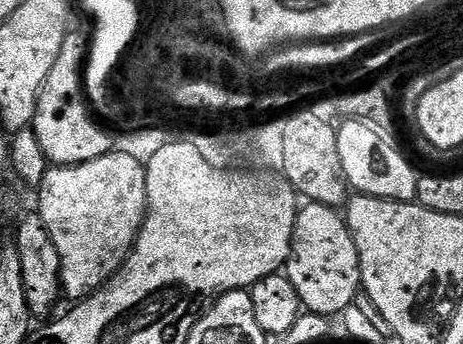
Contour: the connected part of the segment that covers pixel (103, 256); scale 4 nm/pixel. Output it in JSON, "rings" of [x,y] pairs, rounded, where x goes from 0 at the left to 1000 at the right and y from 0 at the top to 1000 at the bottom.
{"rings":[[[240,442],[188,474],[110,485],[84,541],[84,561],[89,634],[106,663],[132,744],[132,837],[138,860],[147,872],[151,863],[151,878],[158,881],[181,875],[244,814],[253,785],[279,756],[279,741],[296,709],[317,602],[313,480],[283,451]]]}

